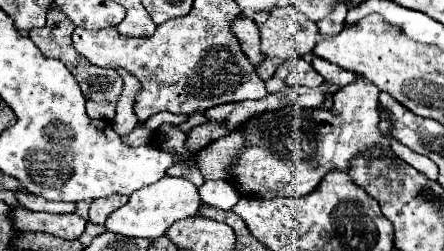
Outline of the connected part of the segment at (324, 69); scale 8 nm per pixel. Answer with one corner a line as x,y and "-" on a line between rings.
312,58
312,66
316,68
316,72
326,80
326,82
332,82
340,88
352,84
356,78
354,74
348,74
346,70
340,70
340,66
332,66
330,62
324,62
322,58

